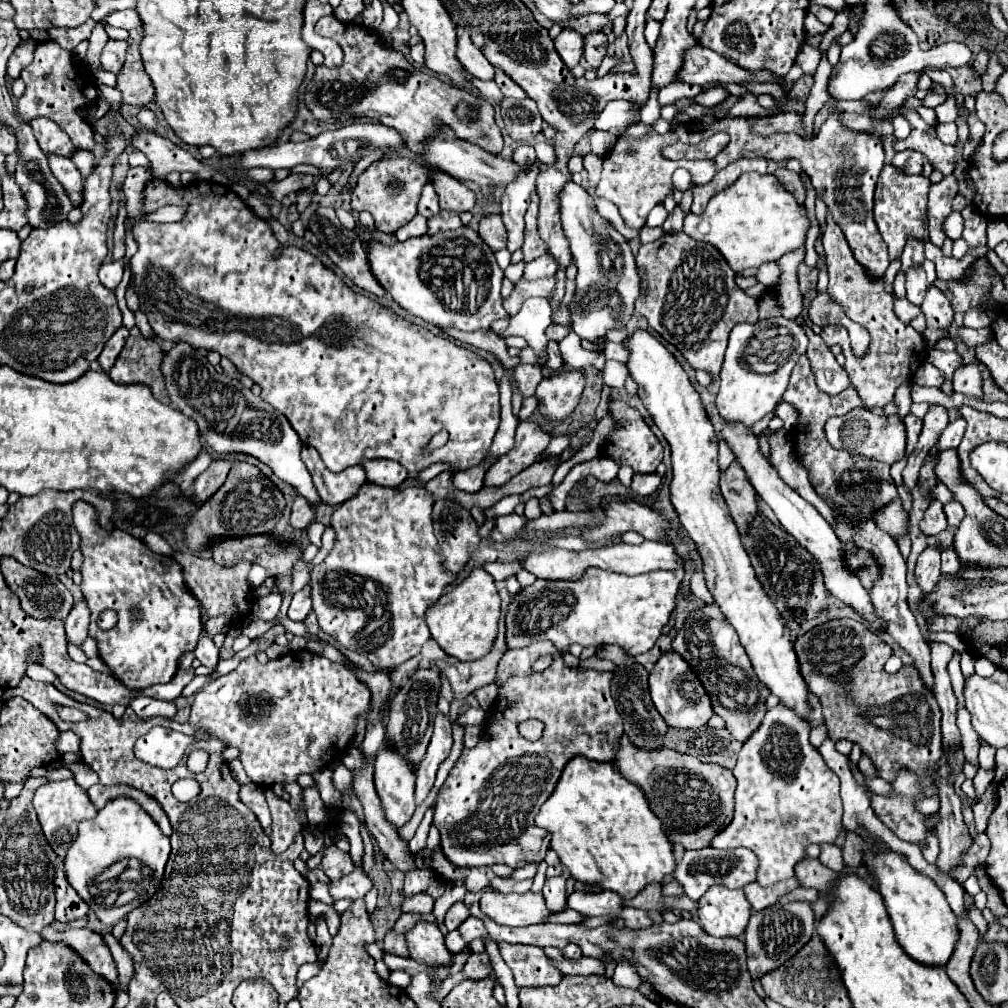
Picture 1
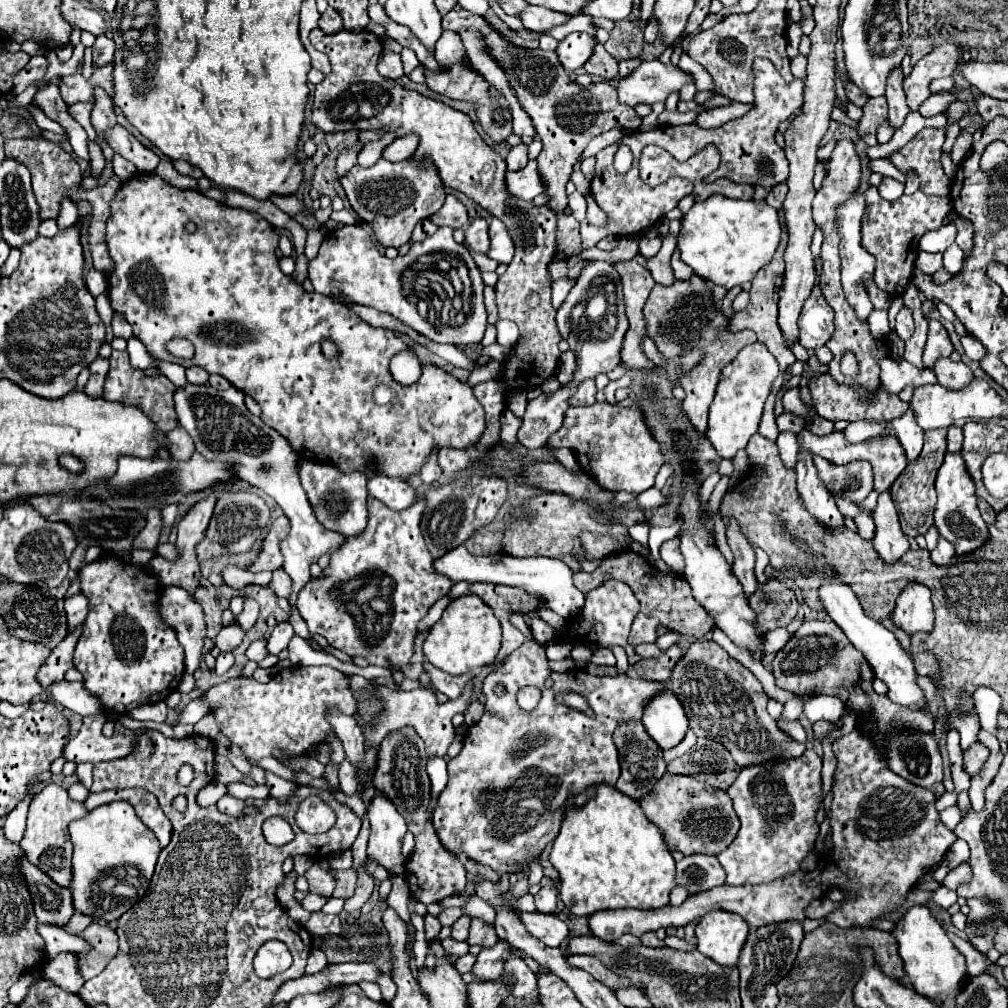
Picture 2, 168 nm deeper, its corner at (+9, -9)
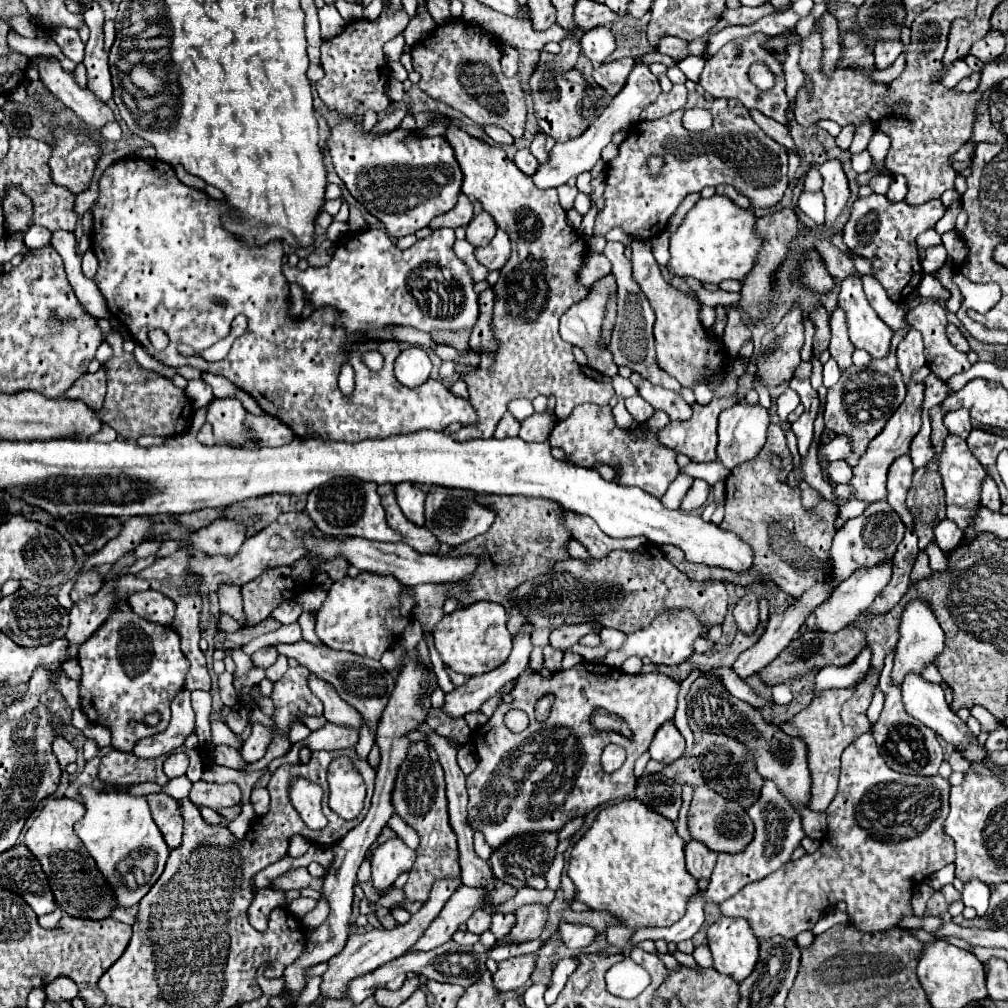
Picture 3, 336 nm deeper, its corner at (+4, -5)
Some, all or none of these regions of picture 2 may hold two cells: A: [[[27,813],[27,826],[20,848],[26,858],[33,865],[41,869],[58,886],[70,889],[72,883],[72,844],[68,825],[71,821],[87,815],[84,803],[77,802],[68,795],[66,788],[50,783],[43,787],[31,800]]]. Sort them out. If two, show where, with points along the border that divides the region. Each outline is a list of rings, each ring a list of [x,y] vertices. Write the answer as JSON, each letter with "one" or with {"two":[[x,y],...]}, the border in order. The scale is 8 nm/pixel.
{"A":"one"}

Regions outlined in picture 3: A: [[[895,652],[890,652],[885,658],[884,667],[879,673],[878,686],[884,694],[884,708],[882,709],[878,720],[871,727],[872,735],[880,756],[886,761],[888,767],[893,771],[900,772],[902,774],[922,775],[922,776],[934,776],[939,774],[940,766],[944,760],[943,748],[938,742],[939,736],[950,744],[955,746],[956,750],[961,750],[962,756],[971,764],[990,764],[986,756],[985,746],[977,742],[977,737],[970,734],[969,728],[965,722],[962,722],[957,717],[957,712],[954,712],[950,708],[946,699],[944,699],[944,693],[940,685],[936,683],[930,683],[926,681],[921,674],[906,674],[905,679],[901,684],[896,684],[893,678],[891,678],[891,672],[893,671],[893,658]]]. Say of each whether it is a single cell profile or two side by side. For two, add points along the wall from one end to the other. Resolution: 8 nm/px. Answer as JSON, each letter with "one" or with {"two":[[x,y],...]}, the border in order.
{"A":{"two":[[899,684],[903,707],[938,736]]}}

